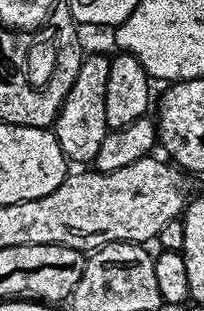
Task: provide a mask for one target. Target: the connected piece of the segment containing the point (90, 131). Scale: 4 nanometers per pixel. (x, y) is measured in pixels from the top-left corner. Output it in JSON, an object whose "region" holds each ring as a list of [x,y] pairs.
{"region":[[[88,54],[77,73],[77,81],[73,81],[73,89],[69,89],[59,115],[55,118],[53,124],[55,140],[61,145],[64,159],[72,164],[94,164],[97,149],[108,133],[109,128],[105,121],[105,87],[109,85],[110,64],[111,59],[108,56]]]}

